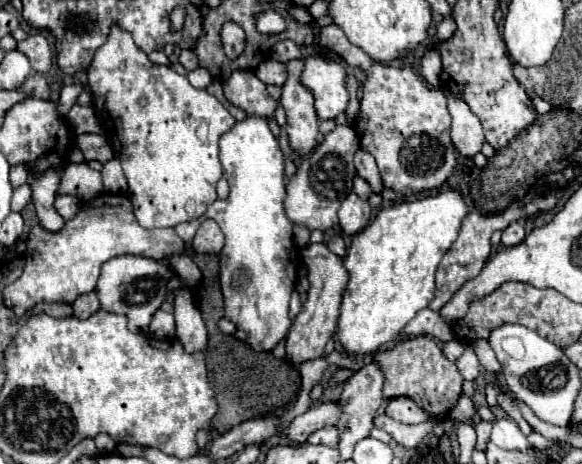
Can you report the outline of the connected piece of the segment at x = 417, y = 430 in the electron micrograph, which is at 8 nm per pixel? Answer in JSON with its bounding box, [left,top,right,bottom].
[374,414,436,448]

